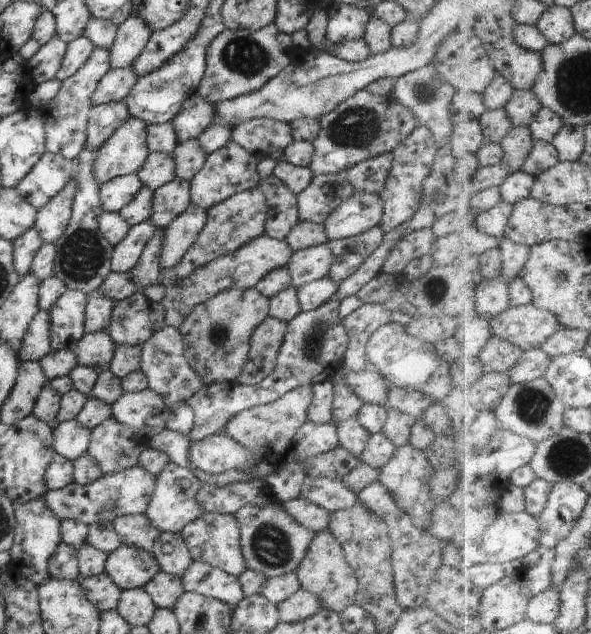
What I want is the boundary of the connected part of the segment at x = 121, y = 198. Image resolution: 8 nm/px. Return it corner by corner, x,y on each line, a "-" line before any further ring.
136,173
112,179
99,186
99,199
103,212
119,213
141,191
143,184

